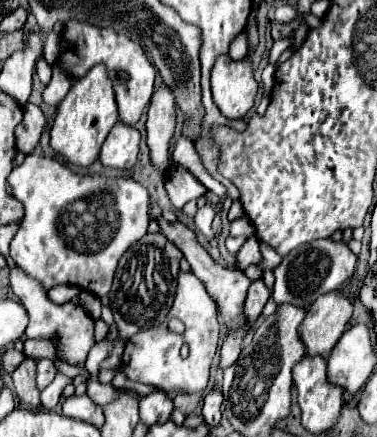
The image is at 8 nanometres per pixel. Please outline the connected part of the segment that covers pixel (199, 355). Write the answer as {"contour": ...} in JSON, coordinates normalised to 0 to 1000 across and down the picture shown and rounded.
{"contour":[[[477,620],[467,684],[446,725],[483,730],[488,757],[456,762],[446,757],[440,739],[430,739],[419,757],[377,757],[355,767],[334,785],[334,799],[324,812],[324,844],[340,858],[340,867],[435,890],[446,895],[451,908],[477,899],[499,899],[499,904],[536,899],[552,886],[557,831],[578,799],[584,721],[562,675],[552,675],[541,648],[515,625]]]}

